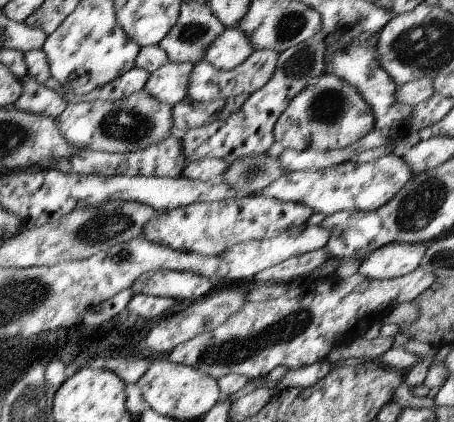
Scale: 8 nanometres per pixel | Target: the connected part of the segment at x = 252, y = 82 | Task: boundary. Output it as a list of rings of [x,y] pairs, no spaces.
[[[253,50],[242,63],[230,71],[218,71],[207,61],[197,61],[190,71],[190,77],[188,77],[186,98],[190,101],[214,101],[214,99],[226,99],[242,94],[249,96],[272,79],[274,61],[278,61],[278,55],[280,55],[280,51]]]

